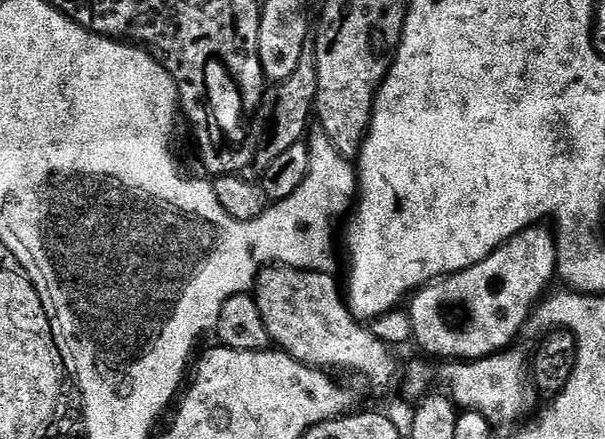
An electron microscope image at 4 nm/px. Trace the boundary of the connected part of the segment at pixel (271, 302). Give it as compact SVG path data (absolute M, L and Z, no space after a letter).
M274 264L264 266L255 282L253 297L257 308L261 308L261 320L265 320L265 328L269 328L272 343L306 366L326 370L354 370L357 374L363 374L373 386L381 388L389 385L397 374L397 362L392 355L392 349L373 336L371 330L365 327L360 319L351 315L351 310L341 293L340 283L338 286L335 280L335 274L322 274Z

